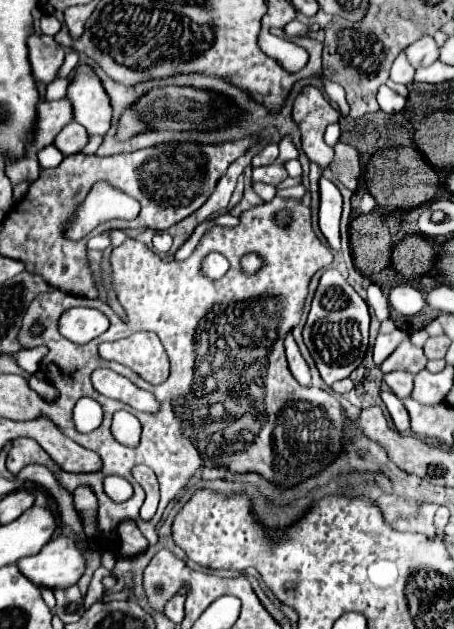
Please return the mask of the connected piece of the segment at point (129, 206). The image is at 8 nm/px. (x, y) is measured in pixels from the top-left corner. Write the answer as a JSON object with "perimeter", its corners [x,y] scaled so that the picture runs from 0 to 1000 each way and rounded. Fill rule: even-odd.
{"perimeter":[[[220,286],[194,305],[185,324],[167,331],[167,340],[141,369],[150,380],[170,383],[233,347],[295,347],[304,337],[308,324],[295,315],[264,305],[233,286]]]}

